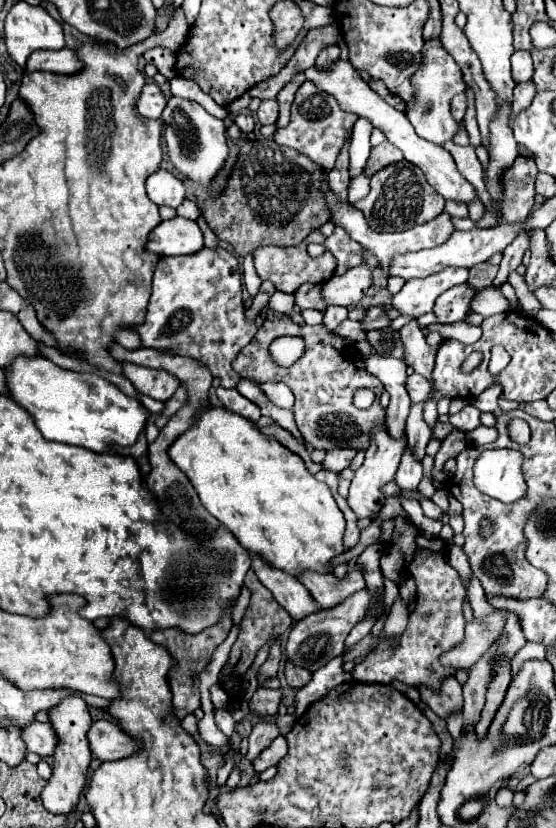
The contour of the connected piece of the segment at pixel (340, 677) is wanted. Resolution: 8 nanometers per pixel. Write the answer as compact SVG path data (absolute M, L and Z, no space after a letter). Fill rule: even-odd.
M342 655L334 657L330 663L326 663L324 667L320 667L316 673L314 673L314 679L296 693L296 699L294 699L294 715L300 717L302 713L306 713L306 709L316 703L320 697L324 697L332 687L340 685L340 683L346 683L346 681L352 681L352 675L346 673L342 669Z

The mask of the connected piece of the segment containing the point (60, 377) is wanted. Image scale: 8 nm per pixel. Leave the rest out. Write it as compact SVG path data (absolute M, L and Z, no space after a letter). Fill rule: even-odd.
M18 357L4 371L10 397L32 413L36 427L50 441L108 453L112 445L134 445L150 419L150 411L140 399L124 395L116 385L98 375L66 371L46 357L28 357L28 361Z

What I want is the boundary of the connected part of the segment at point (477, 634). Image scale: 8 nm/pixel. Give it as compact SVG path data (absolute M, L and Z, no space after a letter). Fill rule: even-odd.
M494 611L494 613L486 615L484 619L474 617L470 621L470 625L466 625L464 641L456 649L444 653L444 657L440 657L440 659L448 667L468 669L480 657L484 657L484 653L490 649L490 645L496 641L496 637L502 633L504 625L506 625L504 611Z

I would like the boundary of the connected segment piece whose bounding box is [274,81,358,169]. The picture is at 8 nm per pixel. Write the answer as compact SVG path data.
M304 81L304 85L298 89L296 99L292 103L290 123L284 129L278 129L274 133L274 141L278 145L286 145L286 147L292 147L292 149L308 155L312 161L316 161L324 169L332 169L338 153L342 151L344 143L352 135L352 127L354 127L356 119L358 117L352 117L352 113L350 115L344 113L336 105L334 97L328 97L328 93L320 93L320 89L316 89L316 85L312 85L310 81Z

